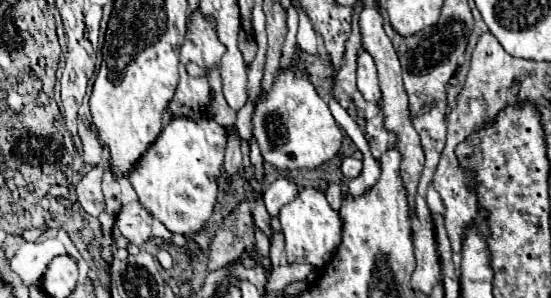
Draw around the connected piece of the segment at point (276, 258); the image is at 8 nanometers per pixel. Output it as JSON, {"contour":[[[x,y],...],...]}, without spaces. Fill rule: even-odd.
{"contour":[[[278,217],[272,219],[272,227],[274,227],[274,241],[270,245],[270,257],[272,257],[272,265],[278,267],[278,265],[286,265],[288,261],[284,259],[284,237],[282,237],[282,231],[280,231],[280,225],[278,225]]]}

